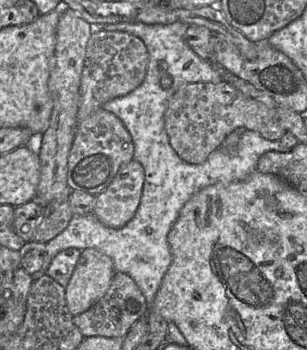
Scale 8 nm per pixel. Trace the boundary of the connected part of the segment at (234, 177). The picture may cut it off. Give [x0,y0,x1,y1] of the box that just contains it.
[31,22,291,307]

